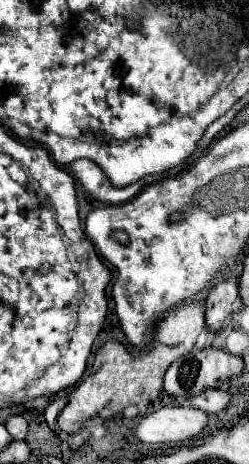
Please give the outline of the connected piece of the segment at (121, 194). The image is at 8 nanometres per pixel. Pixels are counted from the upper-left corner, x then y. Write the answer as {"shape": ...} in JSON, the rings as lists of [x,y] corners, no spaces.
{"shape":[[[87,158],[75,160],[71,164],[71,170],[73,170],[75,178],[81,182],[83,190],[91,198],[95,198],[99,202],[105,202],[105,204],[125,204],[133,196],[137,196],[145,186],[149,186],[157,180],[157,176],[147,176],[147,178],[137,180],[135,184],[129,184],[127,188],[113,188],[109,184],[109,180],[105,178],[105,174],[101,172],[101,168]]]}

